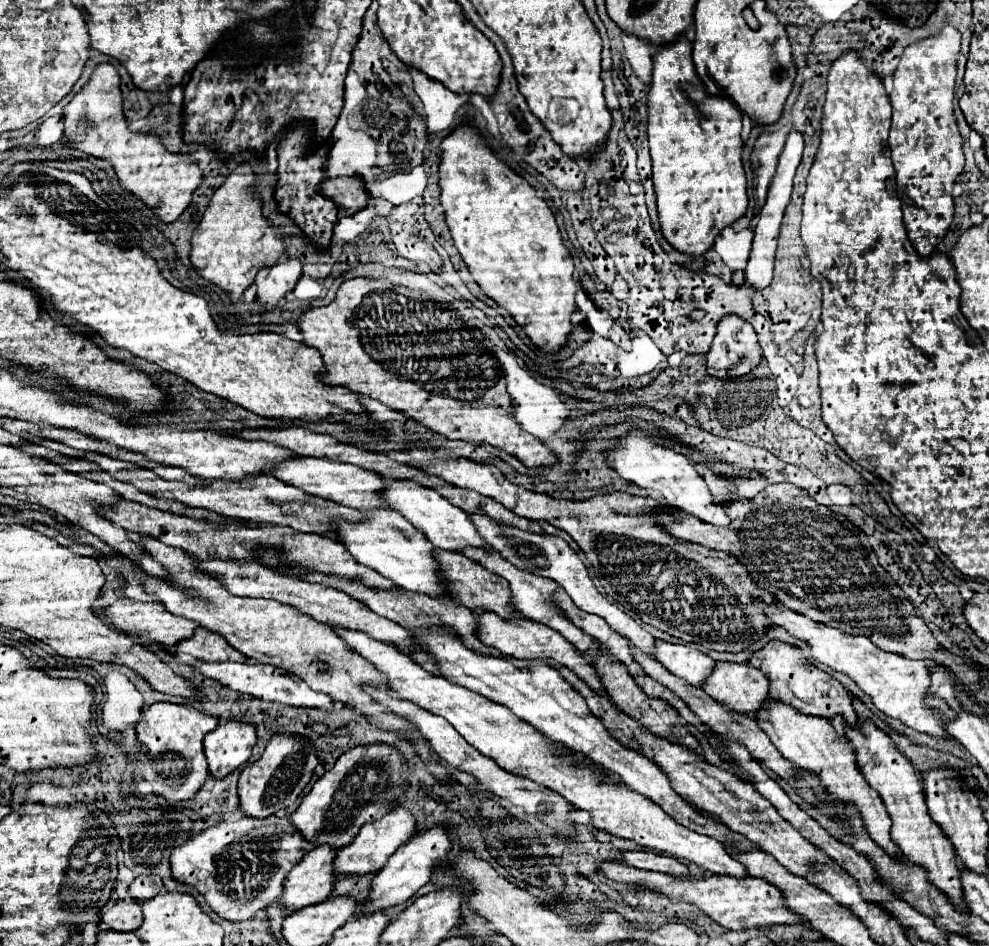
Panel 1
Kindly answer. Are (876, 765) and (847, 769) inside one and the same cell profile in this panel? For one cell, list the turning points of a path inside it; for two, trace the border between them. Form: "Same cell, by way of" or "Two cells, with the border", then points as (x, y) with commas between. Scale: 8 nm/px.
Two cells, with the border (844, 735), (853, 746), (857, 765), (863, 777), (865, 777), (867, 783), (883, 800), (883, 805), (892, 821), (890, 834), (896, 843)

